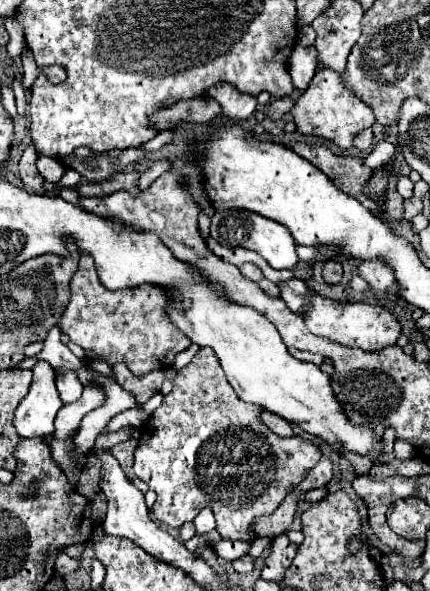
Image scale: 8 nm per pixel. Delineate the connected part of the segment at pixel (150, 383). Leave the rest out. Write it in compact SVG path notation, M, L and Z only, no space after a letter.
M115 364L111 370L113 370L113 376L115 376L117 384L119 384L123 390L131 392L131 394L135 396L137 404L145 404L155 392L159 392L159 388L161 388L161 384L163 384L163 380L165 380L161 370L155 370L155 372L147 374L147 376L141 376L141 378L133 376L133 374L127 370L125 364Z

